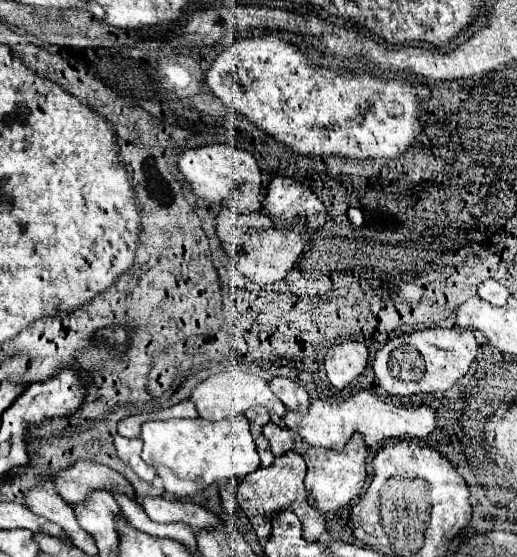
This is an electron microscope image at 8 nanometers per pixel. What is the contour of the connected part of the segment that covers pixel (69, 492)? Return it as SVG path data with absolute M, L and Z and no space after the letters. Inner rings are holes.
M76 461L74 465L60 469L58 475L52 477L52 483L56 493L62 495L66 503L78 503L86 499L92 489L124 489L128 493L128 481L124 481L118 471L94 461Z

